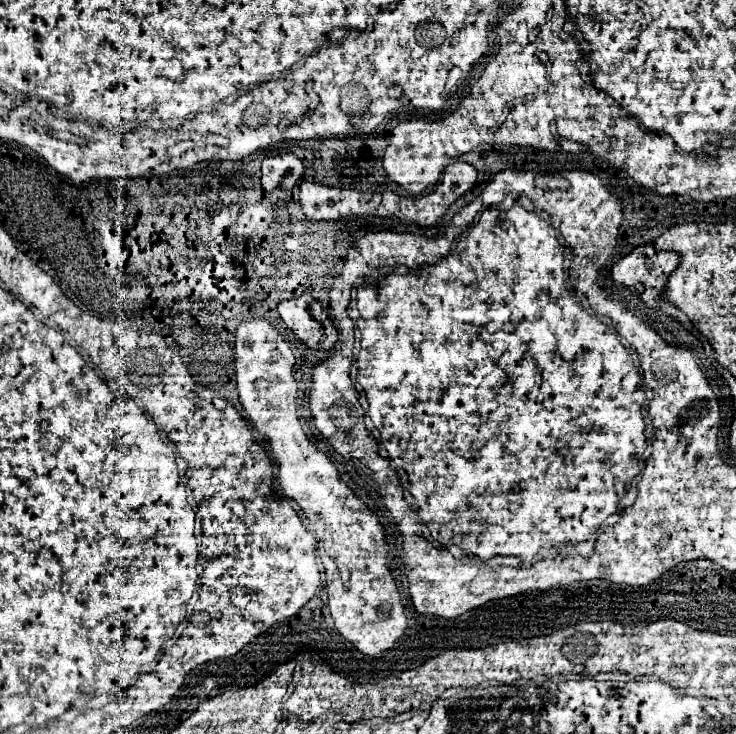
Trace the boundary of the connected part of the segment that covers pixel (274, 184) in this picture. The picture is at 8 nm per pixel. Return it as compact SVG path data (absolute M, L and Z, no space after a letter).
M278 155L262 161L262 189L266 193L274 189L290 191L302 179L302 161L294 155Z

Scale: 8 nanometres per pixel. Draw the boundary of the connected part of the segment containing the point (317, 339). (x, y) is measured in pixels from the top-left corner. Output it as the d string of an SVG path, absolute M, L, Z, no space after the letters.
M302 295L298 299L282 301L278 305L278 313L286 327L292 329L292 333L314 351L332 351L338 339L336 327L332 325L330 315L310 295Z

